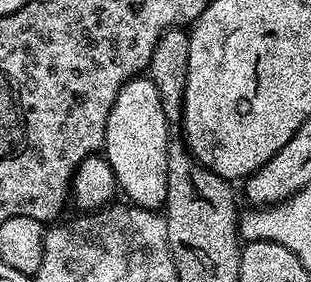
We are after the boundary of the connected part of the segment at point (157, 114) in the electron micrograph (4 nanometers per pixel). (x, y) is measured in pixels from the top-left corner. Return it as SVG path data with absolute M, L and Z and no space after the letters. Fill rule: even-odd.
M136 77L126 83L117 93L117 101L113 101L113 109L109 113L109 121L105 129L103 151L108 165L113 169L115 181L122 198L126 202L146 207L149 211L159 211L167 202L167 144L169 142L169 124L165 117L165 109L161 109L161 97L157 93L157 85L149 77Z

